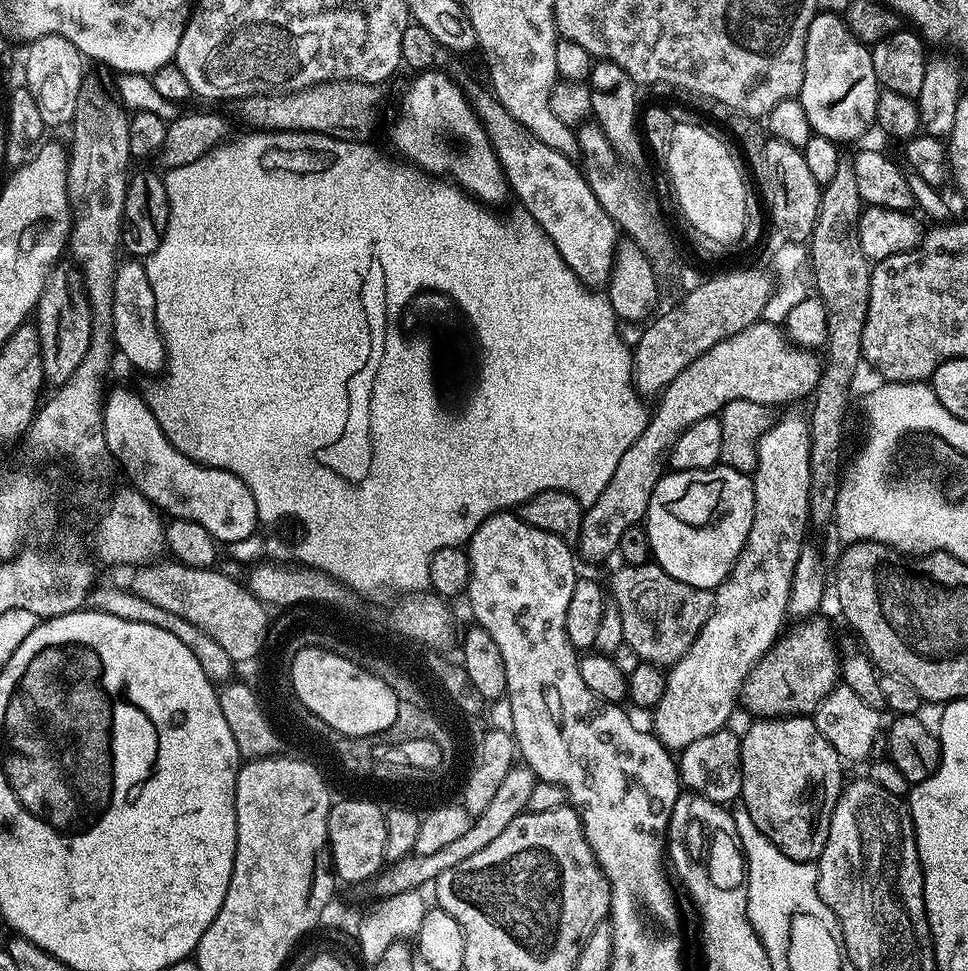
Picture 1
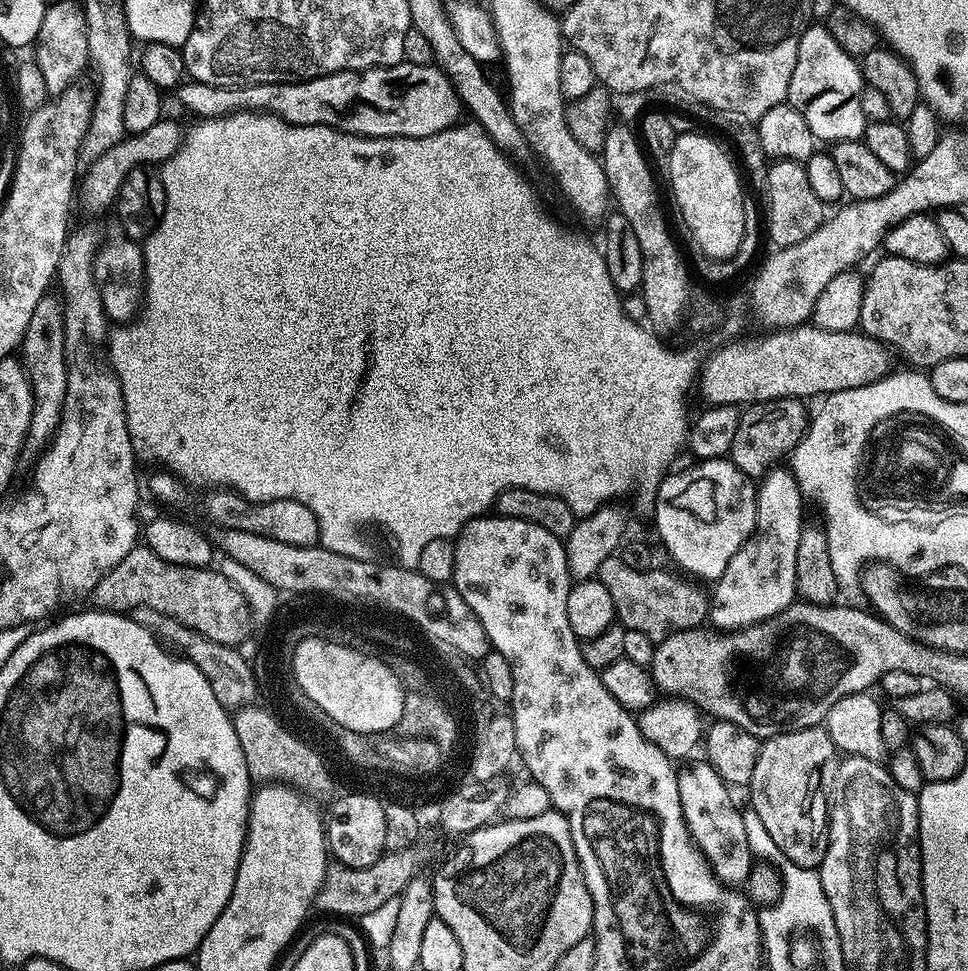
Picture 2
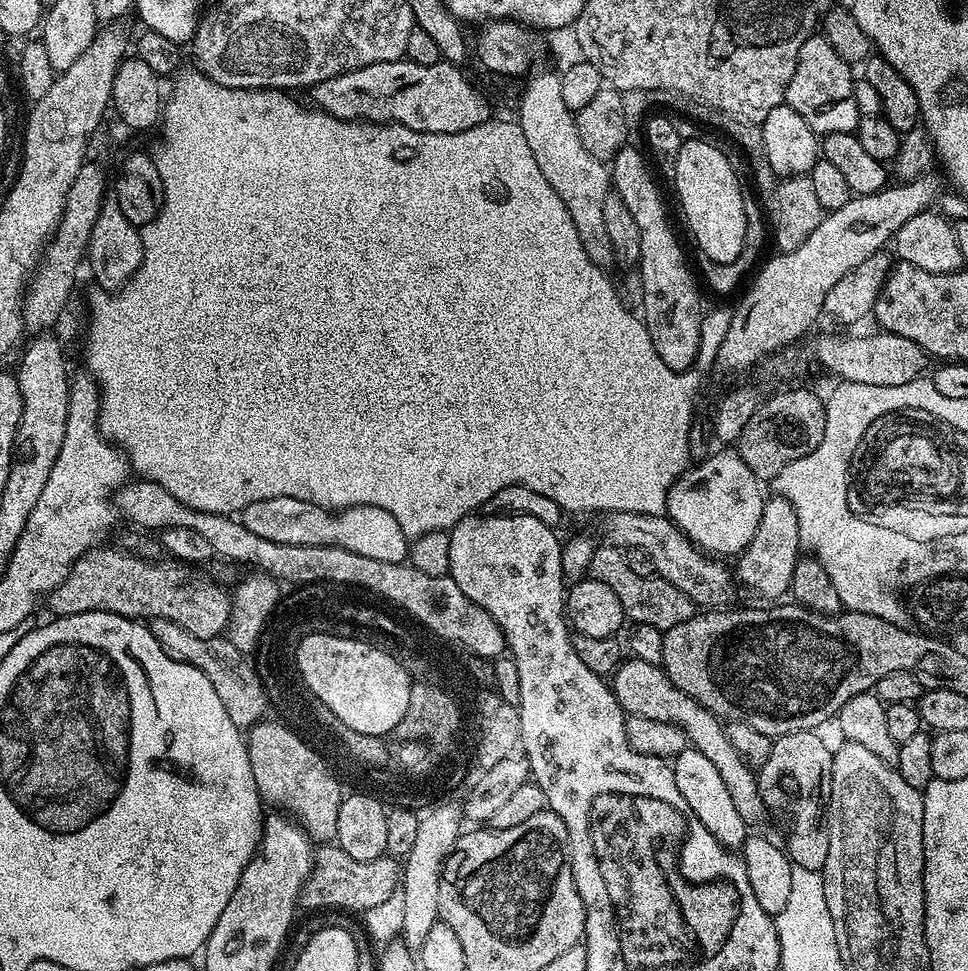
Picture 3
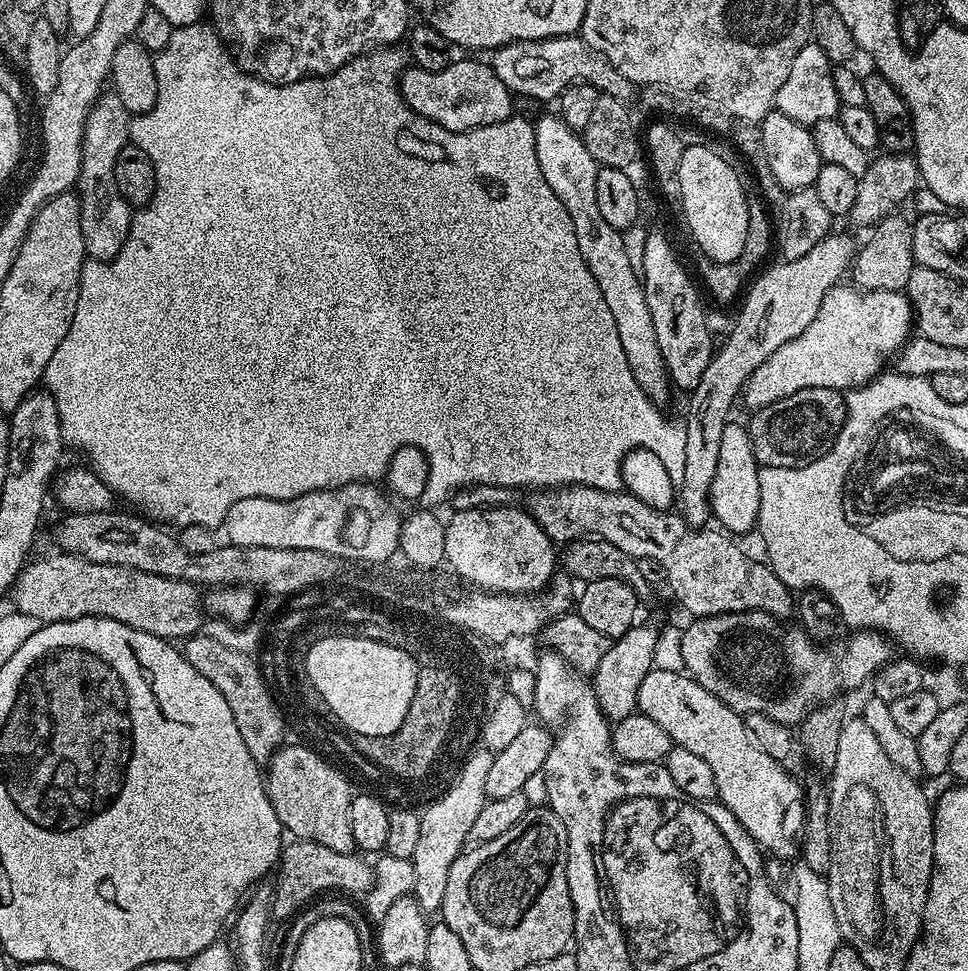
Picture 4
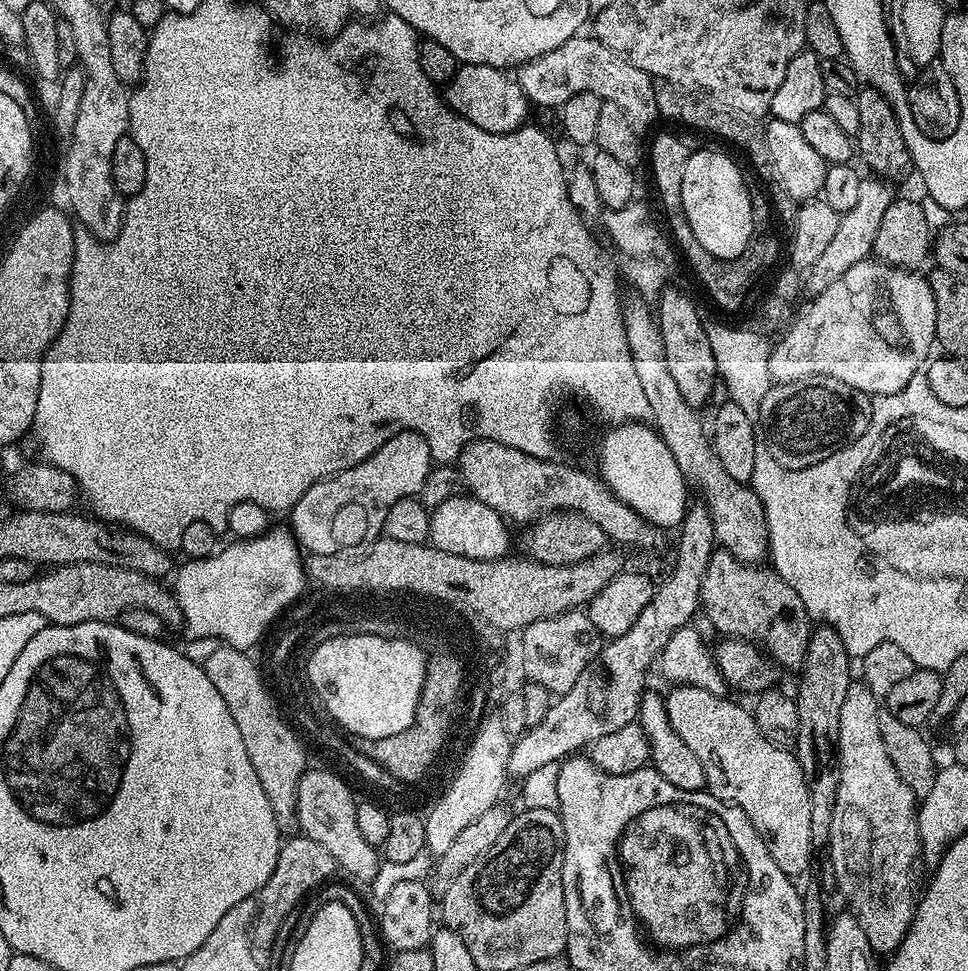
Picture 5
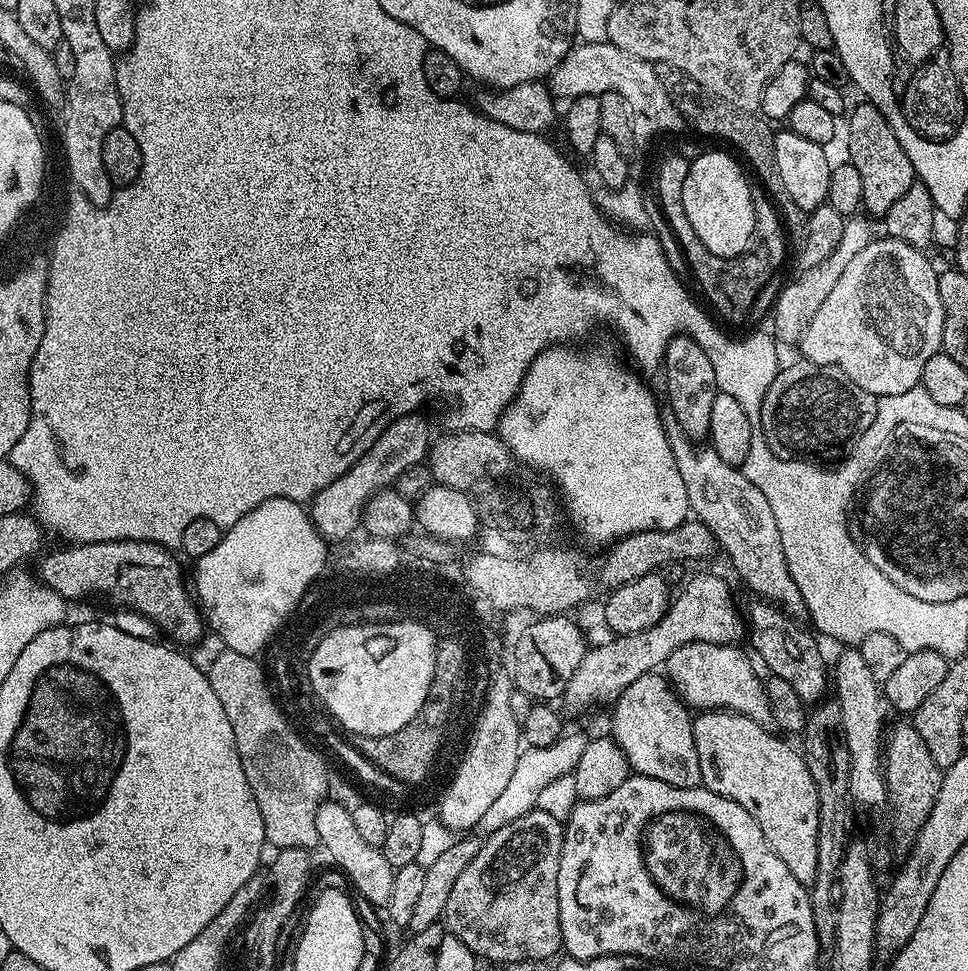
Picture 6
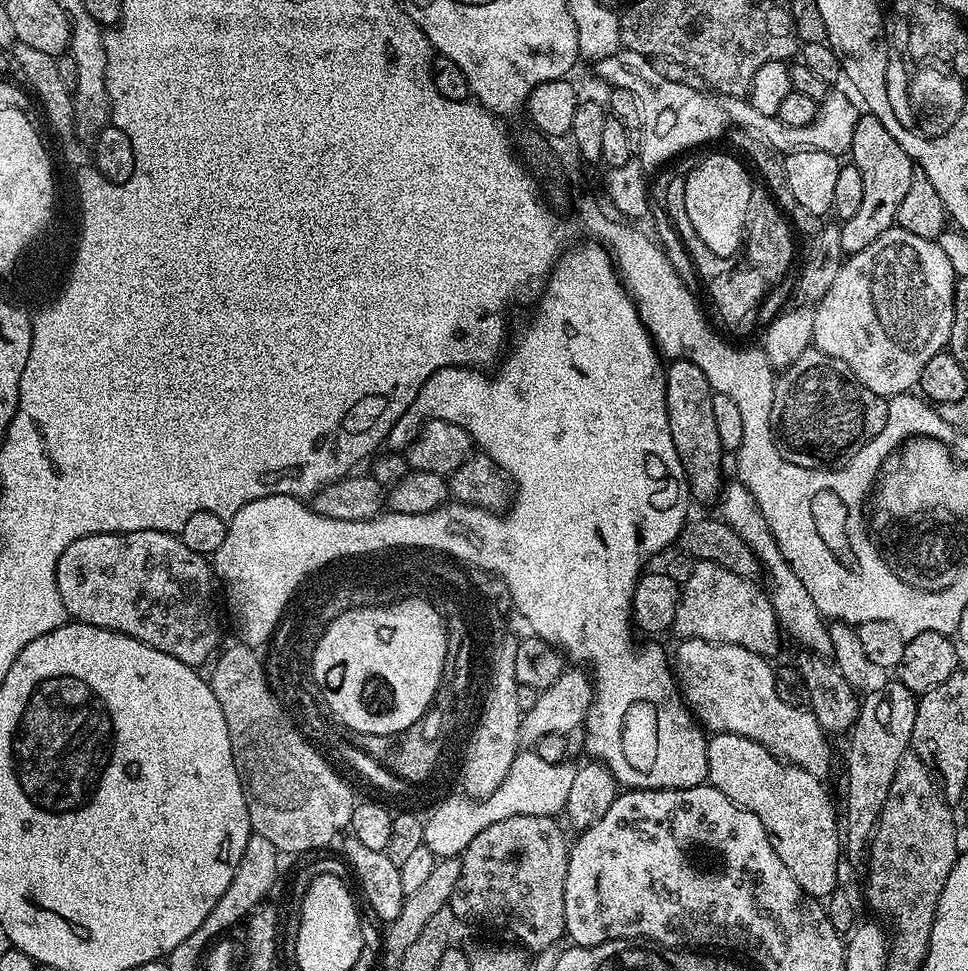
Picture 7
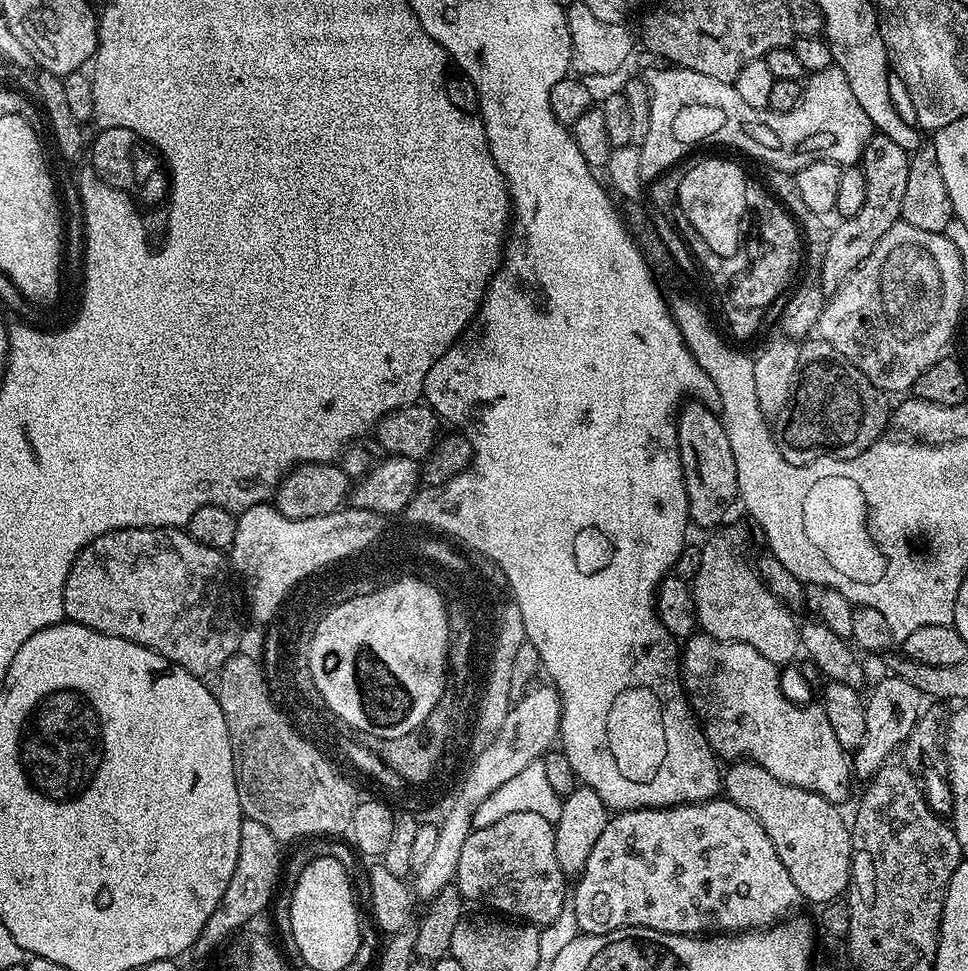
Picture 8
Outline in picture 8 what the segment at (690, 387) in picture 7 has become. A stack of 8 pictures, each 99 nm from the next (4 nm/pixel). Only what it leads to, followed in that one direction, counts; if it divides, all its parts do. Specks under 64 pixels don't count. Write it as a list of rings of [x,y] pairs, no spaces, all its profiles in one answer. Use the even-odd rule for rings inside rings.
[[[689,399],[687,403],[679,409],[676,417],[676,433],[678,434],[678,450],[680,451],[680,461],[682,462],[682,474],[684,475],[684,485],[686,486],[686,498],[688,499],[688,519],[693,525],[700,528],[716,528],[724,520],[724,515],[735,505],[738,500],[738,466],[734,466],[734,454],[730,451],[730,438],[726,438],[724,421],[719,415],[712,413],[713,409],[702,400]]]

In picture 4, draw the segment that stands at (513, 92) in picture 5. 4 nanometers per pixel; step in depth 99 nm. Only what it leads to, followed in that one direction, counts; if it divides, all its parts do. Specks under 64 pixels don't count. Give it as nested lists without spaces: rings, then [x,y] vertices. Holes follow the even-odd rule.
[[[453,59],[446,70],[422,70],[415,66],[405,67],[398,78],[402,98],[422,118],[455,132],[469,132],[471,128],[490,126],[513,115],[513,93],[492,72],[491,63],[480,60]]]

